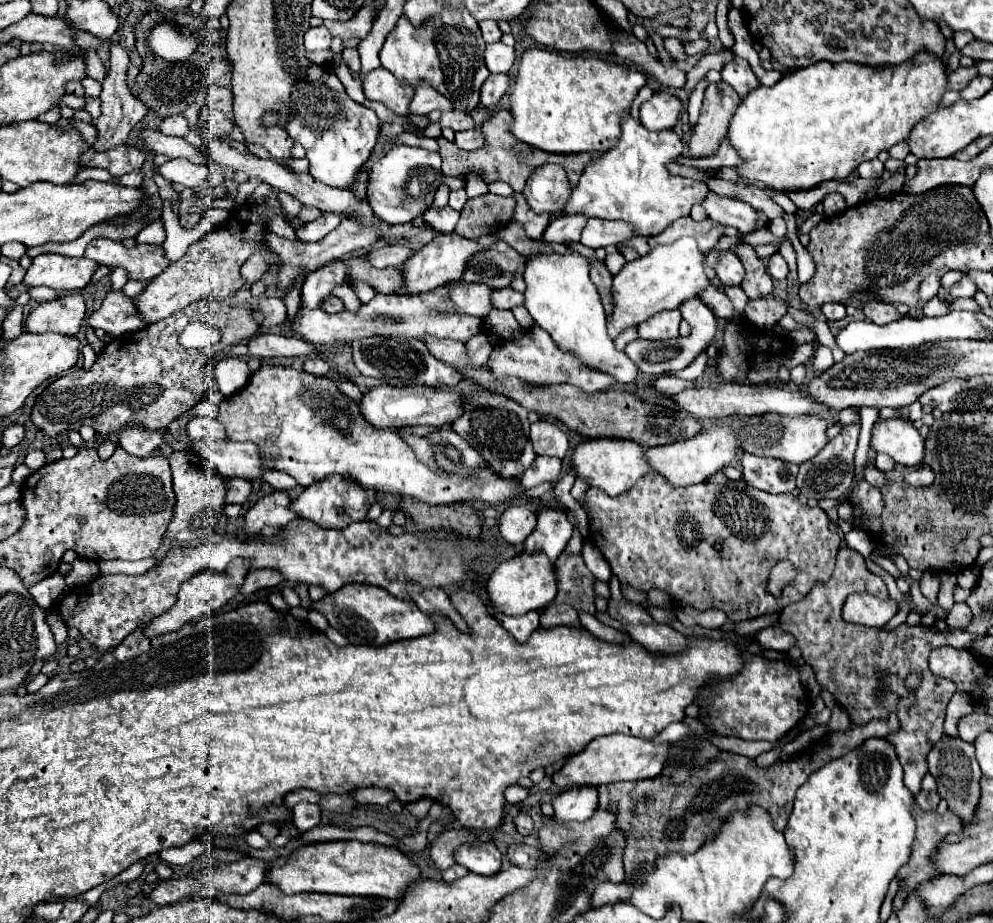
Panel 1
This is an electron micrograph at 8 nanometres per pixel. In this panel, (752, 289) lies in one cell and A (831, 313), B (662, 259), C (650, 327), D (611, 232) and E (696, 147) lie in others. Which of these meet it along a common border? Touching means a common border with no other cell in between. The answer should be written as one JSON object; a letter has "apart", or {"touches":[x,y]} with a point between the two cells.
{"A":"apart","B":"apart","C":"apart","D":"apart","E":"apart"}

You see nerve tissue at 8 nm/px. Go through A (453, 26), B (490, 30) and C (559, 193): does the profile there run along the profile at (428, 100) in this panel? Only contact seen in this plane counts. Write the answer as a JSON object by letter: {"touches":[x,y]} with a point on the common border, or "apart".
{"A":{"touches":[437,91]},"B":"apart","C":"apart"}

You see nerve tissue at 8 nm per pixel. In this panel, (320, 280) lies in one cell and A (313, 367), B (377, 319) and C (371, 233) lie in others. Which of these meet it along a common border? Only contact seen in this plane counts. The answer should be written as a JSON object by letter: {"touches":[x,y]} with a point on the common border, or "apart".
{"A":"apart","B":{"touches":[310,308]},"C":{"touches":[326,264]}}

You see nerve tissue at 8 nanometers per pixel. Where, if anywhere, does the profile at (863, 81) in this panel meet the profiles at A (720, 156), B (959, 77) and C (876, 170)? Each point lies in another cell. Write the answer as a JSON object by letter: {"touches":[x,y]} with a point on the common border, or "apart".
{"A":{"touches":[736,151]},"B":{"touches":[947,81]},"C":{"touches":[865,161]}}

